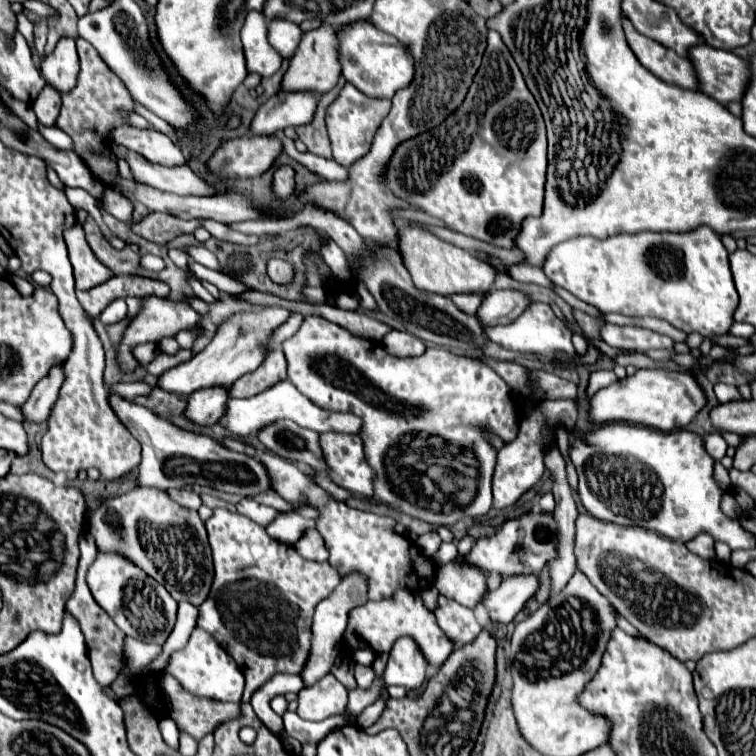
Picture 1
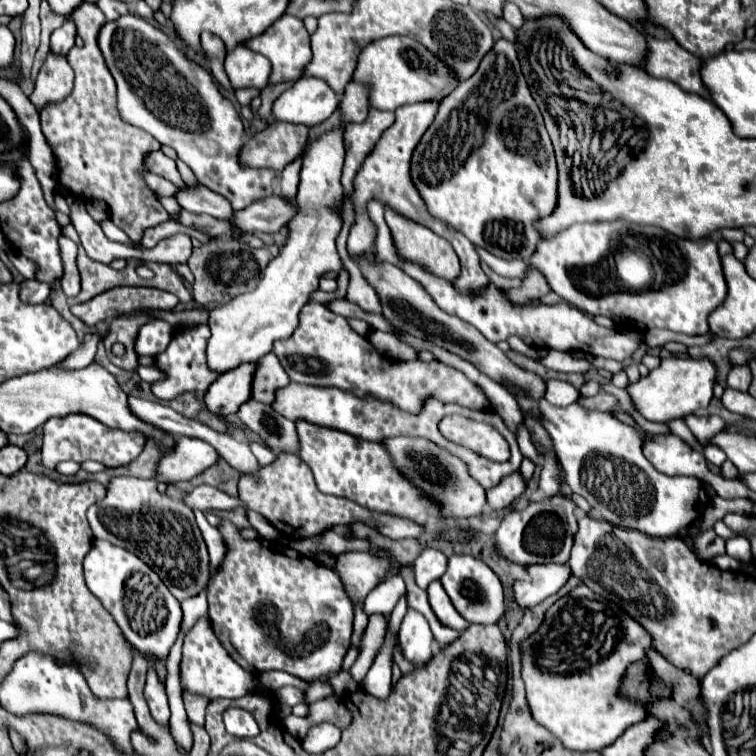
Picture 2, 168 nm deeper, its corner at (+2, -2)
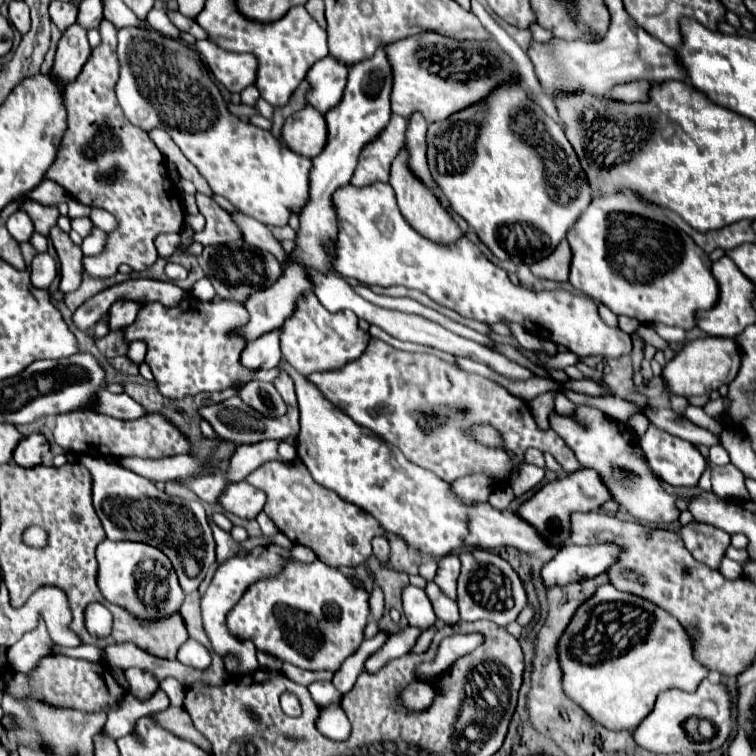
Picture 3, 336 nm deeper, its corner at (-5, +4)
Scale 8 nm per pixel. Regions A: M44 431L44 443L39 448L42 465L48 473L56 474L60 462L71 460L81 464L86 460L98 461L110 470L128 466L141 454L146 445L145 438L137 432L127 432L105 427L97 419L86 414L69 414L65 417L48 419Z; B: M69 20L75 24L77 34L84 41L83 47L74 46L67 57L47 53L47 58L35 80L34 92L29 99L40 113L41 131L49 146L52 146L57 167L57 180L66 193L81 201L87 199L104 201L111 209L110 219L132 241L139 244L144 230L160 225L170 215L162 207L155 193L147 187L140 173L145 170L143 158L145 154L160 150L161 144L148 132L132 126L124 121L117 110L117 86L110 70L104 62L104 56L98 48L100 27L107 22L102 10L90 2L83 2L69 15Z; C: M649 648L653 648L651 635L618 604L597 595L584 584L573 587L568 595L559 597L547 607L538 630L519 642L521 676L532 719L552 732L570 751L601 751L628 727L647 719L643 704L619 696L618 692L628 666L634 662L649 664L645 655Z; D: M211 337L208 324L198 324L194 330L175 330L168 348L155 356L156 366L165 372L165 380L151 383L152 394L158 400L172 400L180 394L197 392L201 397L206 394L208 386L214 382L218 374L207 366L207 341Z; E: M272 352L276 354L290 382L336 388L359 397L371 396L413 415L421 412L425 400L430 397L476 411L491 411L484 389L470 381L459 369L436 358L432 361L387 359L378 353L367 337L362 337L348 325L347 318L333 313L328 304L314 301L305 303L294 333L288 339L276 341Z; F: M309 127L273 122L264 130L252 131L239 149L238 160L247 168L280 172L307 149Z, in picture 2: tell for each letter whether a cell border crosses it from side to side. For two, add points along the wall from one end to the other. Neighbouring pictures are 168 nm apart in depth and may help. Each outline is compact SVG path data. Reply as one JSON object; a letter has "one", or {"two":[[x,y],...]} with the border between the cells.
{"A":"one","B":{"two":[[66,57],[74,73],[71,90],[64,98],[51,102],[38,111]]},"C":"one","D":"one","E":"one","F":"one"}

